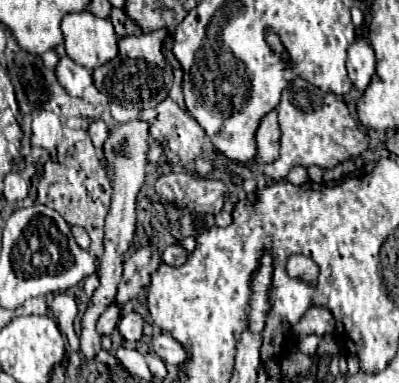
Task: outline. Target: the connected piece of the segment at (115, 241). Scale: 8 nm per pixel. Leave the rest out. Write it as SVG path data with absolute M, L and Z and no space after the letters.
M132 118L128 122L116 124L110 130L110 134L104 142L104 148L102 148L102 156L108 162L108 170L112 176L114 192L112 192L112 206L110 206L110 212L106 216L106 226L104 226L104 256L100 258L100 270L98 270L100 286L96 288L96 292L90 298L88 308L80 316L80 320L82 320L80 352L84 354L86 360L92 360L96 356L96 352L100 350L100 336L96 332L96 322L98 322L100 314L116 300L116 288L122 278L122 260L124 260L124 254L130 250L130 244L134 238L134 224L136 224L134 200L146 178L148 150L150 150L148 130L150 130L148 120L142 120L142 118Z

